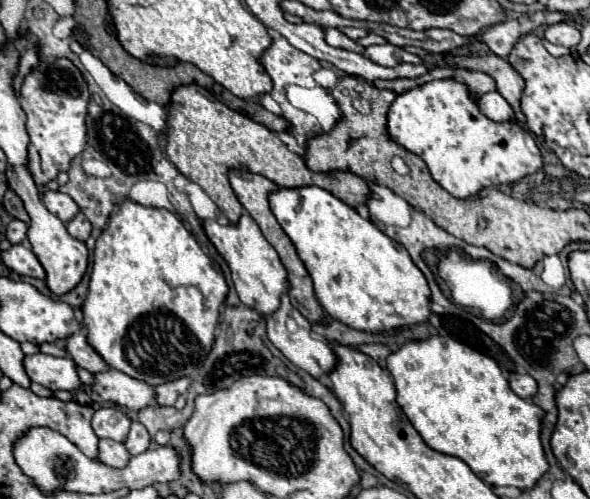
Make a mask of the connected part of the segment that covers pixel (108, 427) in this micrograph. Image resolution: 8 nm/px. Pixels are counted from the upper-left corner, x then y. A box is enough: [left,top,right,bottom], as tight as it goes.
[92,407,130,441]

